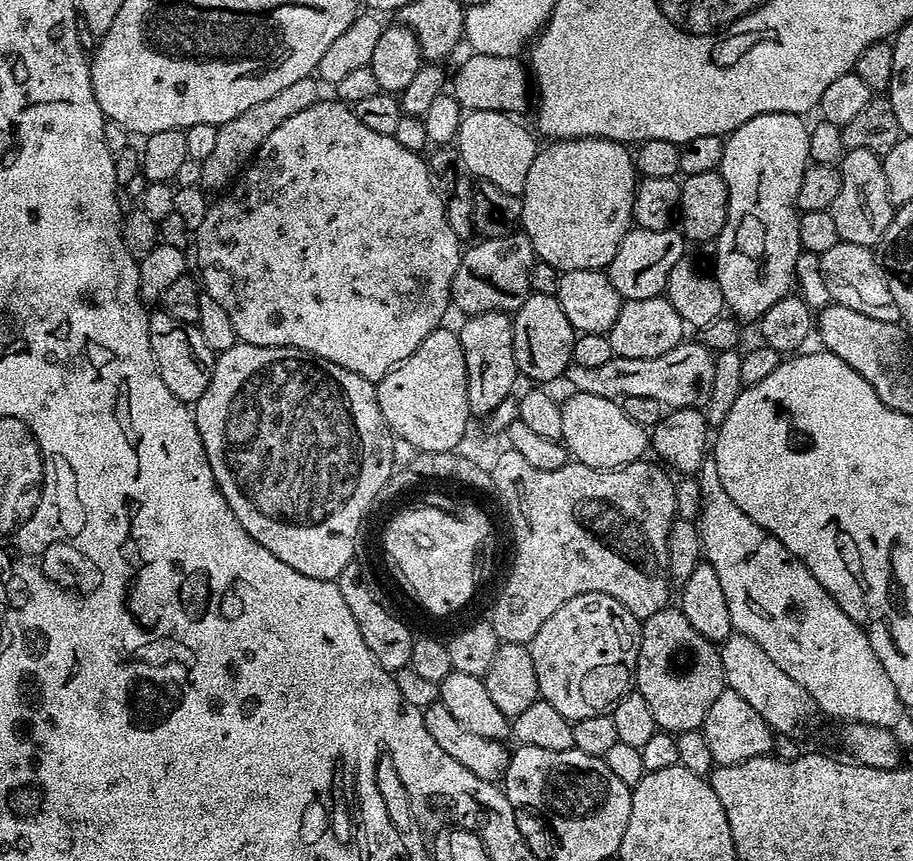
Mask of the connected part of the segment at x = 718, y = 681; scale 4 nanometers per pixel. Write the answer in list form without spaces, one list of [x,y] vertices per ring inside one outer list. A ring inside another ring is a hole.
[[[679,607],[658,610],[642,621],[634,688],[646,698],[657,729],[673,734],[703,729],[706,710],[726,690],[720,649],[690,626]]]

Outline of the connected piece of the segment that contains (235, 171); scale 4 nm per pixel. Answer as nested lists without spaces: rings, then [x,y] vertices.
[[[313,74],[306,78],[298,78],[298,82],[293,82],[291,86],[286,86],[286,90],[278,90],[274,98],[266,98],[266,102],[258,102],[258,106],[250,106],[243,114],[238,114],[238,118],[230,118],[230,122],[219,125],[218,139],[214,145],[214,151],[210,153],[210,158],[206,158],[200,165],[199,187],[205,190],[220,188],[224,190],[229,187],[244,171],[246,165],[256,155],[256,151],[286,122],[286,118],[294,118],[301,110],[310,110],[322,98],[322,81],[319,76]]]

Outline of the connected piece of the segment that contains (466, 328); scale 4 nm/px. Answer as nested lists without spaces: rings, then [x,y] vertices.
[[[483,312],[469,316],[458,328],[462,354],[466,358],[466,398],[473,417],[487,418],[506,397],[513,395],[518,373],[514,362],[512,316],[506,312]]]

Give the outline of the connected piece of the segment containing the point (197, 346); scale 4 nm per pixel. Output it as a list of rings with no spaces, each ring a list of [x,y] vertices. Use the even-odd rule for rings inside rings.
[[[156,310],[148,317],[148,333],[150,334],[150,350],[154,354],[154,362],[158,374],[162,374],[162,382],[166,382],[166,390],[174,394],[182,403],[195,405],[202,394],[206,394],[206,386],[210,386],[212,371],[216,365],[217,353],[206,346],[206,338],[202,338],[195,324],[178,322],[170,314]]]

